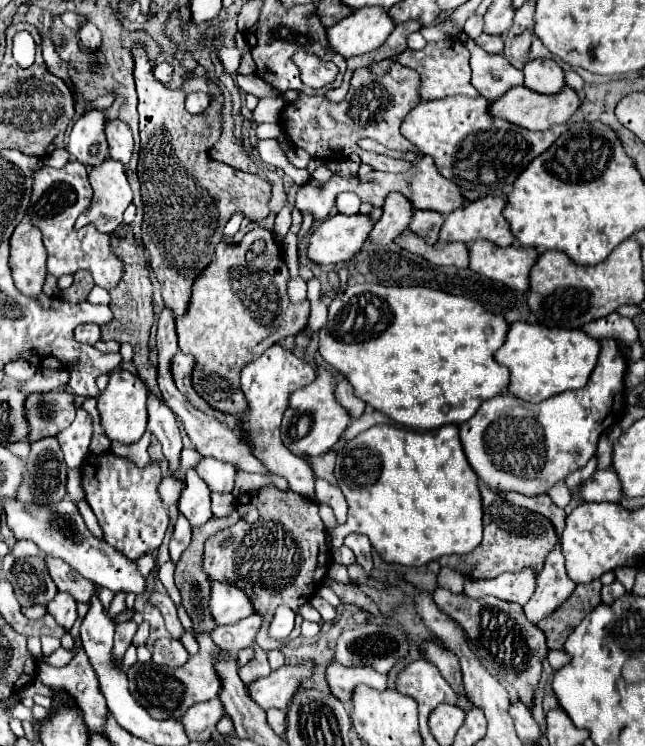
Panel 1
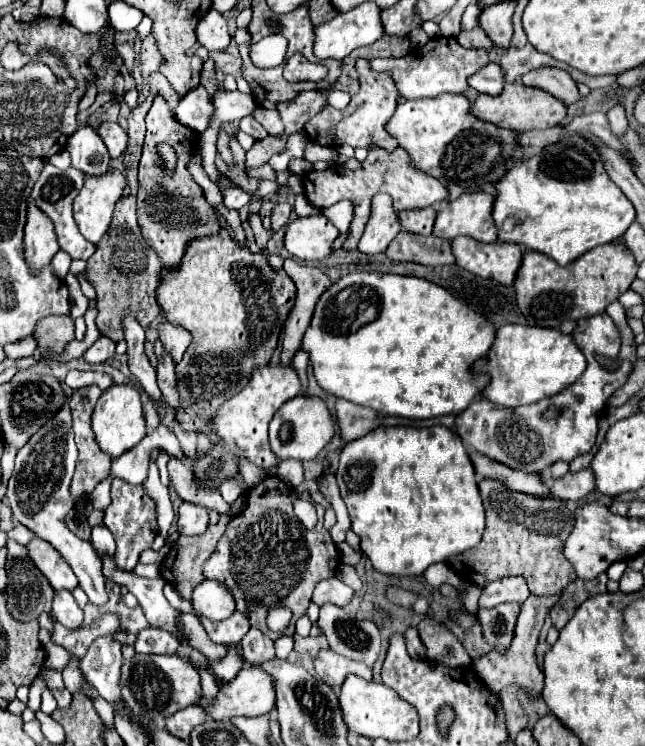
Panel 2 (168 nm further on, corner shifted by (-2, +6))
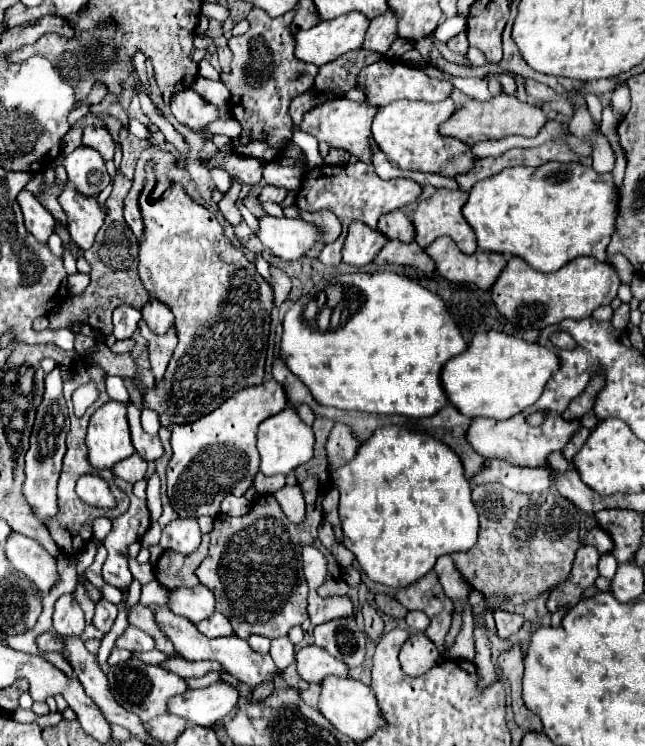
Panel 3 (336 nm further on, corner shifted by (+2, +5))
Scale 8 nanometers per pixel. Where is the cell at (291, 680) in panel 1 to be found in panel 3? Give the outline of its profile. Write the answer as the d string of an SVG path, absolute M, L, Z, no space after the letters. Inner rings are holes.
M216 682L208 688L188 690L186 694L174 696L168 702L168 710L186 718L198 726L214 726L240 702L240 690L226 682Z

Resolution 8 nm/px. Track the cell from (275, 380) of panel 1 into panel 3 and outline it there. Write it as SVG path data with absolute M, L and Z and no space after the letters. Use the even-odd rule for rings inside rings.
M268 380L258 386L242 388L208 416L172 428L170 442L174 456L168 464L168 498L178 516L216 518L220 514L220 502L228 492L234 496L246 494L260 466L256 428L260 422L278 414L286 406L288 398L284 396L284 386Z

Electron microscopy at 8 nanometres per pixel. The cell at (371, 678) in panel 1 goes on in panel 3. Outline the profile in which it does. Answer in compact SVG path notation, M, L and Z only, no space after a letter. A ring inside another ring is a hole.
M316 644L300 648L296 652L296 664L298 674L310 684L322 684L326 676L348 676L348 666Z

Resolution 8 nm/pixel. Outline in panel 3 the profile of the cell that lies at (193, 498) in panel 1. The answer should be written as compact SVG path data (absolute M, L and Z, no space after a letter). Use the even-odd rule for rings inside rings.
M176 518L164 530L160 538L164 550L176 550L190 554L200 546L200 528L196 518Z

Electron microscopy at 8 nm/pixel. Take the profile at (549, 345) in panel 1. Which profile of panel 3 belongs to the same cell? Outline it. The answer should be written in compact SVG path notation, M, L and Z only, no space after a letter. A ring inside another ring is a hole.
M490 330L476 334L466 352L446 362L442 370L442 384L448 392L448 400L464 416L506 420L540 398L544 384L552 378L556 368L560 368L560 358L552 350L506 332Z

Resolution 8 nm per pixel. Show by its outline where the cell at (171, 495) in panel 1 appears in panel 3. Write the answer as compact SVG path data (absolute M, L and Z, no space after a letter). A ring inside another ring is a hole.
M128 404L128 422L132 432L132 444L136 452L146 460L158 460L164 456L164 448L158 436L150 436L140 426L140 410L134 404Z

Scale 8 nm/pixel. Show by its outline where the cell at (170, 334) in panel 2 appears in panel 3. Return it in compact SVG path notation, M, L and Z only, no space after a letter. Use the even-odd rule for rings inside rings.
M150 300L142 308L142 318L148 324L148 328L152 332L156 332L156 334L164 334L164 332L168 332L168 328L174 326L172 310L166 304L158 302L158 300Z

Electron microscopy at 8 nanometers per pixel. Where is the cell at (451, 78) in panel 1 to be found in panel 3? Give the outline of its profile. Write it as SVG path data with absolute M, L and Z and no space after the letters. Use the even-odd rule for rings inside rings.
M384 60L384 62L374 62L366 68L362 68L358 76L358 88L362 88L368 96L368 102L374 106L386 106L394 100L406 98L406 100L426 100L426 102L438 102L446 100L452 92L452 82L442 80L442 78L430 78L422 66L410 66L402 60Z

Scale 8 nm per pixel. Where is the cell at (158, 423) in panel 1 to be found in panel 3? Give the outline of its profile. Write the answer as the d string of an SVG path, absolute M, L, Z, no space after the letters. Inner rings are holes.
M118 306L114 310L114 336L116 340L128 340L138 328L142 314L132 306Z

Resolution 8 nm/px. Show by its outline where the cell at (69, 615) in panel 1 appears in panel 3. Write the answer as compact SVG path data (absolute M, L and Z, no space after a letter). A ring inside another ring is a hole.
M64 594L56 600L54 630L60 636L80 636L84 632L84 612L72 594Z

